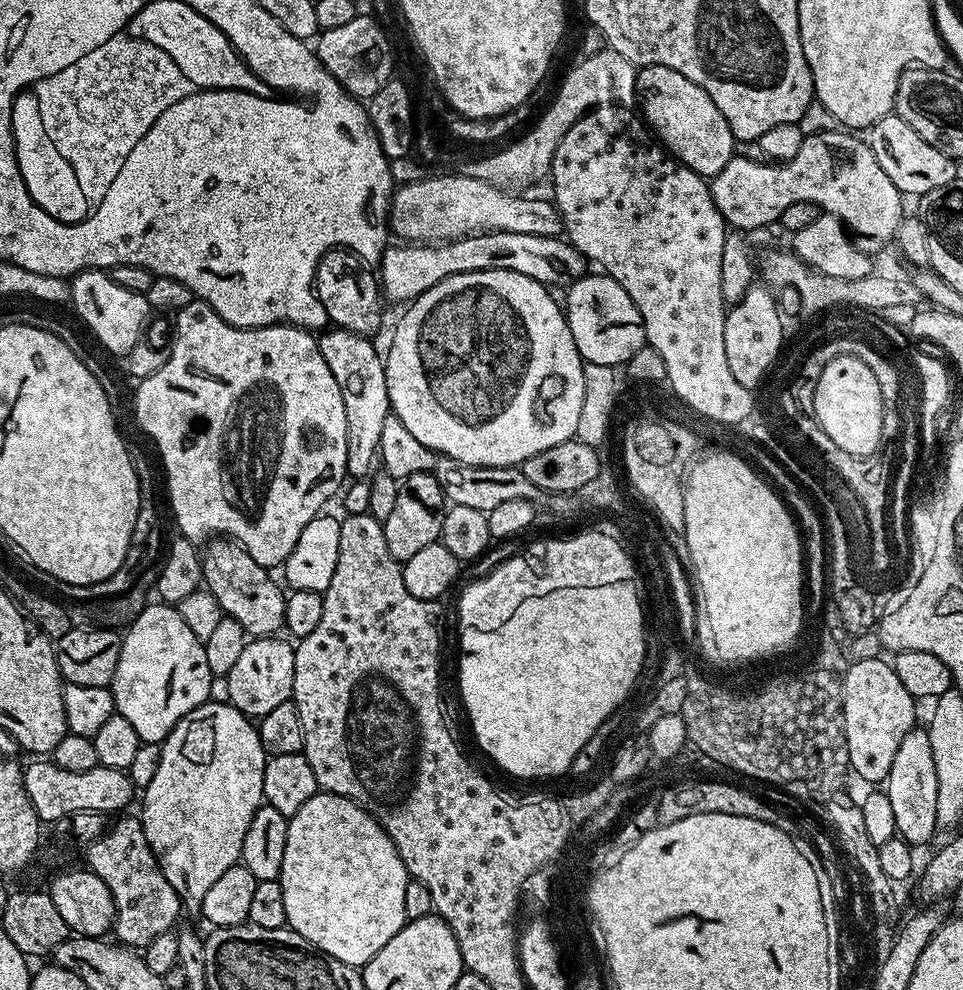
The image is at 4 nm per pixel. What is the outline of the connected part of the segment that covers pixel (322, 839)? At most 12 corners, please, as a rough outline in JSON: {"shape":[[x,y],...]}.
{"shape":[[363,804],[288,817],[287,927],[354,969],[405,926],[410,879]]}

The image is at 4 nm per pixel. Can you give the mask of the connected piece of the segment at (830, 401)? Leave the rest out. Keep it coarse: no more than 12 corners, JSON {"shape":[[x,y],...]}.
{"shape":[[862,358],[822,370],[811,415],[833,449],[881,451],[884,399]]}

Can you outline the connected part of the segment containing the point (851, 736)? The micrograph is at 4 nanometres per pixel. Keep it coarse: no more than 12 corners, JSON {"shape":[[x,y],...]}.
{"shape":[[887,659],[844,669],[848,766],[887,778],[917,701]]}

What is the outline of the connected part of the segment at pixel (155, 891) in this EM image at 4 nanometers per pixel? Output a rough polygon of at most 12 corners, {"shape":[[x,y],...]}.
{"shape":[[139,819],[87,845],[116,908],[114,936],[143,949],[173,931],[180,895]]}

